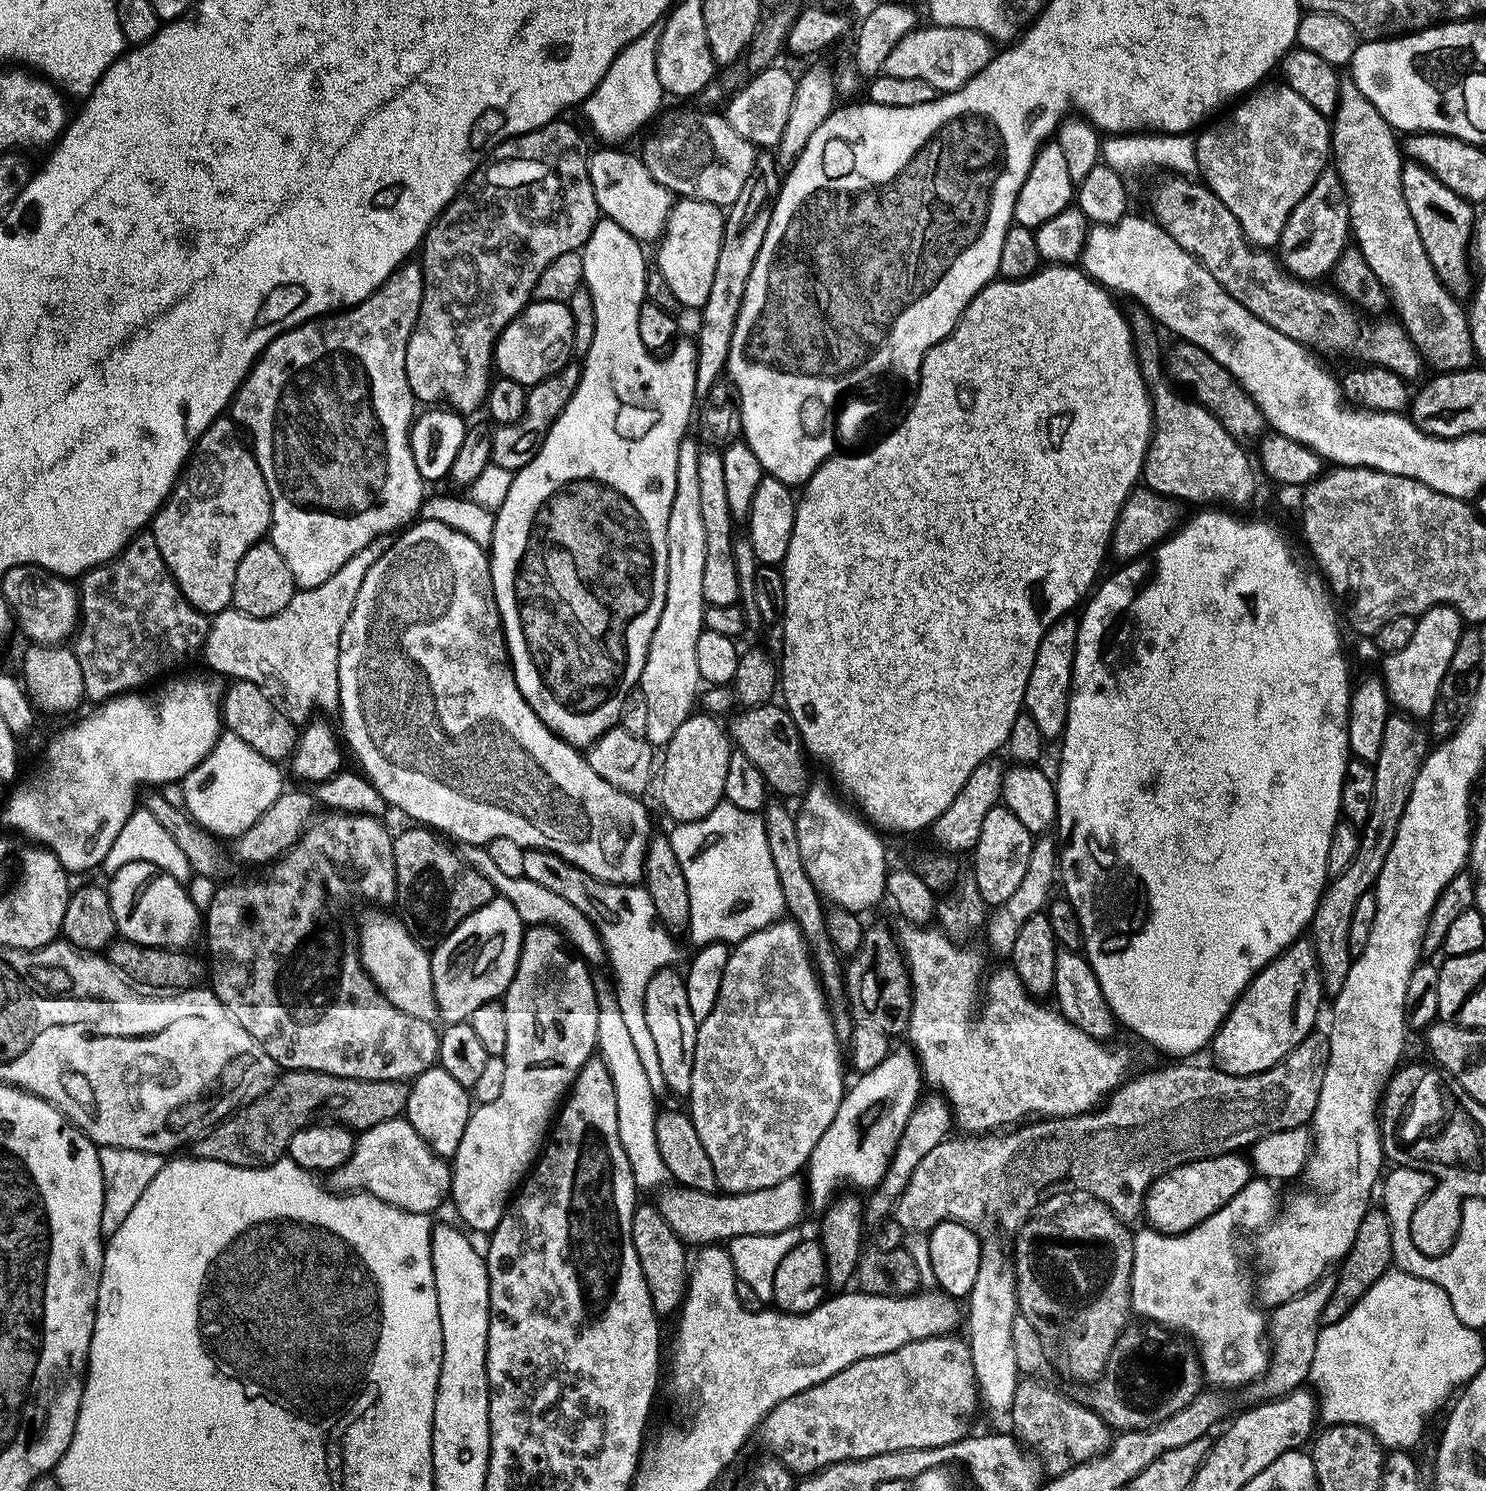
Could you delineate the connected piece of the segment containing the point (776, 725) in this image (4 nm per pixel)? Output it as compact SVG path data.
M769 702L760 704L756 708L744 708L740 710L740 713L738 712L739 711L731 717L731 719L733 718L732 728L730 724L730 739L735 751L746 754L746 756L754 762L754 766L758 766L758 770L762 770L762 778L775 795L777 792L780 796L803 797L804 793L807 792L810 787L810 779L808 780L810 757L808 753L804 751L804 743L798 734L798 726L794 722L794 718L789 714L787 708L781 706L779 703Z

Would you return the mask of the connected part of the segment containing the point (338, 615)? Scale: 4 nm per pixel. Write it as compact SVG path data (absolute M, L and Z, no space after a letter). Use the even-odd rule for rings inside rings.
M383 539L374 541L354 554L354 558L350 558L338 574L322 582L322 586L297 591L296 596L290 598L290 606L270 618L254 618L231 606L215 613L208 625L202 660L224 676L260 687L274 706L295 722L307 721L315 708L335 713L340 706L338 646L342 626L346 626L346 618L350 618L366 570L378 562L385 547Z

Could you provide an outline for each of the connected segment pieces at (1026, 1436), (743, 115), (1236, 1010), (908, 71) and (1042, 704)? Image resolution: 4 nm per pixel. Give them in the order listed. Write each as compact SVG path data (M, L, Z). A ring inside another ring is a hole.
M1024 1378L1017 1383L1012 1411L1012 1432L1025 1445L1033 1444L1036 1447L1035 1455L1043 1471L1048 1474L1068 1472L1074 1464L1093 1460L1105 1452L1114 1439L1104 1419L1093 1412L1087 1403L1075 1404L1058 1389L1043 1384L1040 1378Z
M769 66L751 77L752 81L727 101L726 119L742 138L764 150L772 150L779 145L790 118L790 108L796 94L797 77L791 76L784 68Z
M1311 939L1296 940L1249 982L1247 990L1220 1024L1210 1045L1215 1067L1236 1076L1270 1070L1282 1058L1291 1056L1294 1046L1314 1031L1323 1000L1326 993L1316 949Z
M917 26L906 38L902 38L890 50L882 69L883 75L894 78L922 78L922 82L930 82L937 93L958 90L974 74L978 74L987 66L994 55L993 41L967 26L959 28L942 28L939 26Z
M1069 614L1062 617L1048 628L1042 642L1039 643L1038 654L1035 655L1023 705L1046 740L1059 739L1063 735L1065 722L1068 720L1073 662L1077 652L1079 629L1079 619L1075 615Z

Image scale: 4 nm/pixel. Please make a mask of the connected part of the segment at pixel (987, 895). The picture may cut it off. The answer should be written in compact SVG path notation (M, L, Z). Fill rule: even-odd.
M1003 806L992 808L983 819L981 833L974 849L976 862L972 866L971 875L978 886L978 894L990 906L999 906L1011 898L1022 878L1026 875L1026 866L1030 866L1030 854L1034 843L1034 833L1026 830L1022 822L1018 822L1015 814Z

